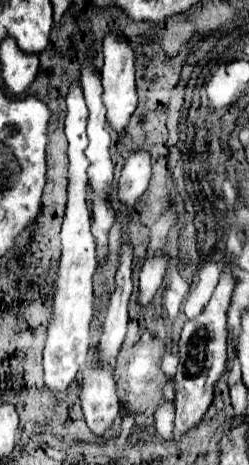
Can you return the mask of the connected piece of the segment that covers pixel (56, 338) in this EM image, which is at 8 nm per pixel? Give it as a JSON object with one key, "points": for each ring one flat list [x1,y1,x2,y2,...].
{"points":[[72,86,66,98,68,104,68,116,66,116,66,138,68,138,68,204,66,214,62,222,62,258,58,266,56,276,56,290,54,290,54,302,52,302,52,320,48,326,48,338,44,348,44,382,52,392,62,392,70,386,76,372,86,362,88,352,88,326,94,316,92,304,94,304,94,292,92,292,92,276,96,272,96,256,94,256,94,238,90,234,90,212,88,212,88,160,84,156,84,150,88,146,86,136,86,122,88,122,88,108,82,96,80,86]]}

